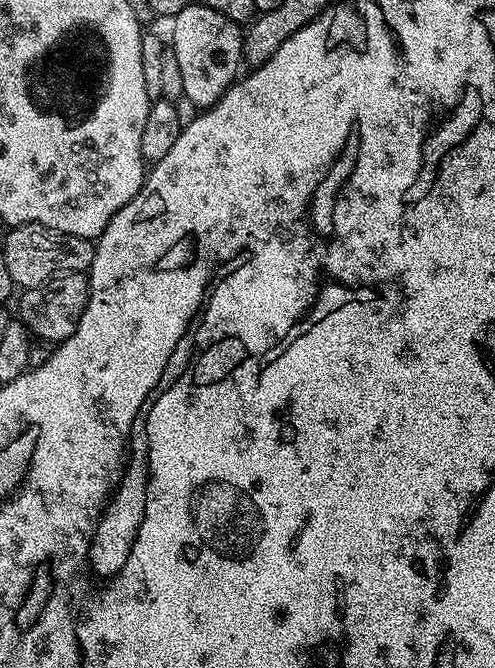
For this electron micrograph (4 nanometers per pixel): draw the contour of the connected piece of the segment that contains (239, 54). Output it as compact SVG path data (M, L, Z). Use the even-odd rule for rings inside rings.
M193 2L183 8L172 24L170 47L178 54L178 67L182 69L182 90L187 103L197 104L203 110L219 102L222 94L237 79L242 68L244 37L237 21L226 18L210 6Z

